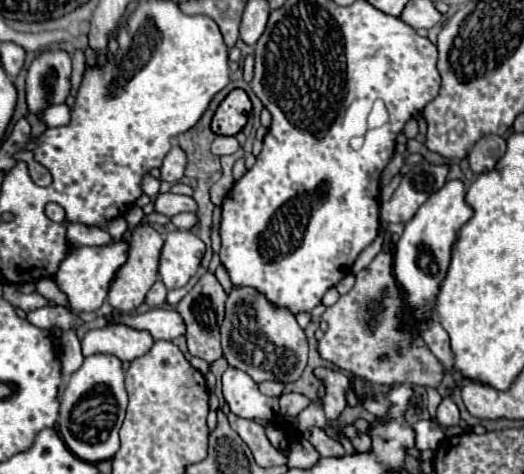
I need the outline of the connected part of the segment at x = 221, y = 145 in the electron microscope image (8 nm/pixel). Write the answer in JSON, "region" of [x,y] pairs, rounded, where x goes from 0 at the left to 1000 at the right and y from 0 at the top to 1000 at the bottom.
{"region":[[[414,287],[403,304],[403,321],[414,325],[414,329],[426,329],[426,325],[445,325],[456,316],[456,300],[448,287]]]}

